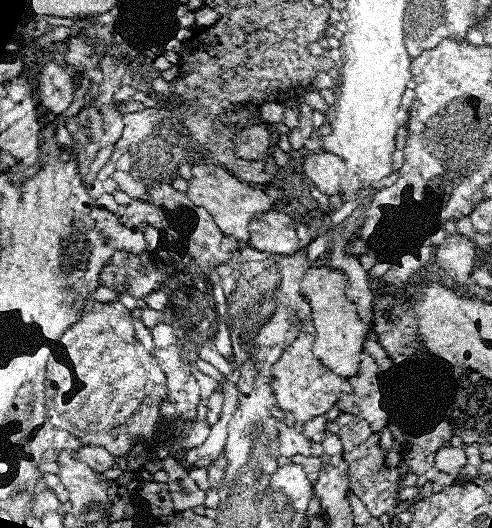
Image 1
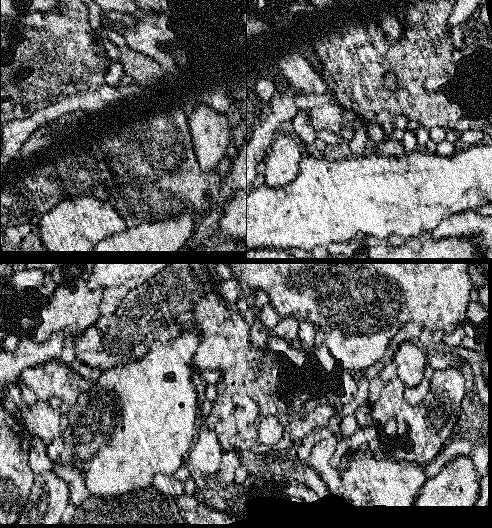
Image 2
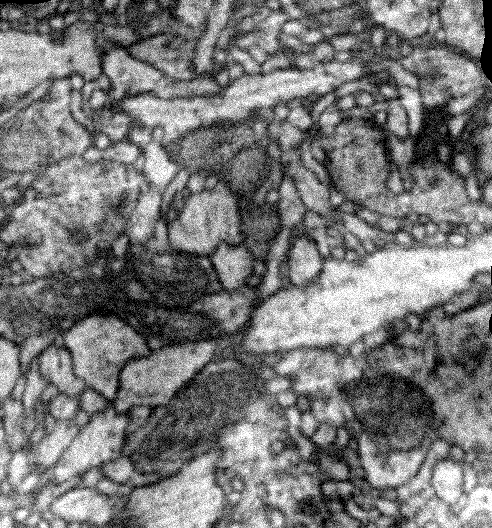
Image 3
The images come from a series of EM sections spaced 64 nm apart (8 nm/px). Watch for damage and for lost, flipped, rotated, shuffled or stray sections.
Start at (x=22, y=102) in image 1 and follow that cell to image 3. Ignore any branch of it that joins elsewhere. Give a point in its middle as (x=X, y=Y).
(x=195, y=0)

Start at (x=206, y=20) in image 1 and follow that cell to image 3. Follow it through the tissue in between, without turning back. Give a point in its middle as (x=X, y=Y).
(x=404, y=152)

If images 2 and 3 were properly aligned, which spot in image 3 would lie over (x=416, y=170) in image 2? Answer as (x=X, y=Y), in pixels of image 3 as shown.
(x=424, y=259)

